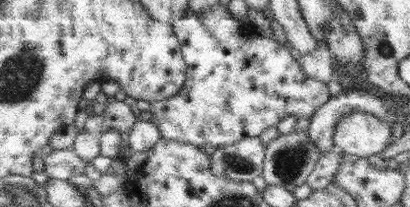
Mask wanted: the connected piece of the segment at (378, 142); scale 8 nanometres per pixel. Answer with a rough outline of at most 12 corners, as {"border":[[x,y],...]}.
{"border":[[367,112],[340,118],[333,141],[345,154],[386,151],[392,123]]}

